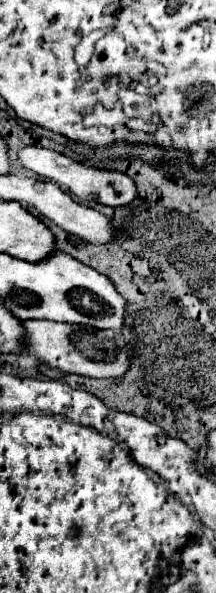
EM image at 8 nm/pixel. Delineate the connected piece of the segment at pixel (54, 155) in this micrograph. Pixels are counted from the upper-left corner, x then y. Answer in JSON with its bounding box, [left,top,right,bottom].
[18,146,136,206]

